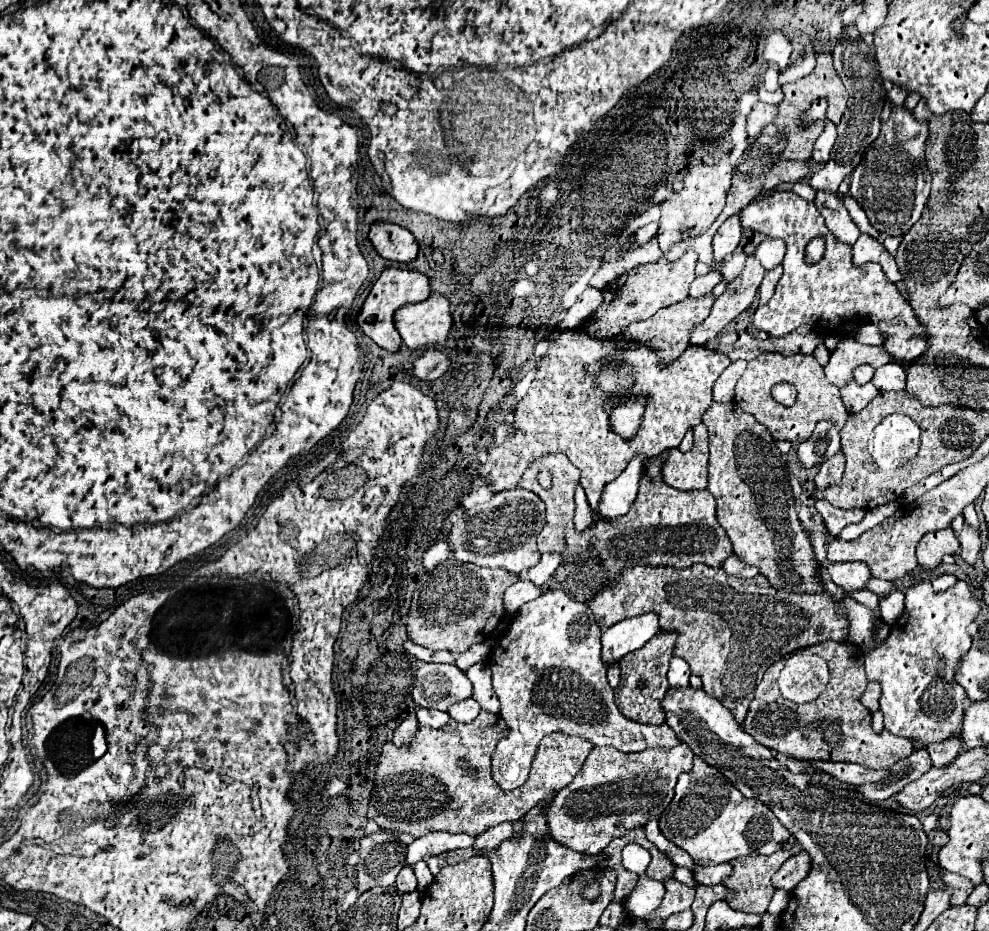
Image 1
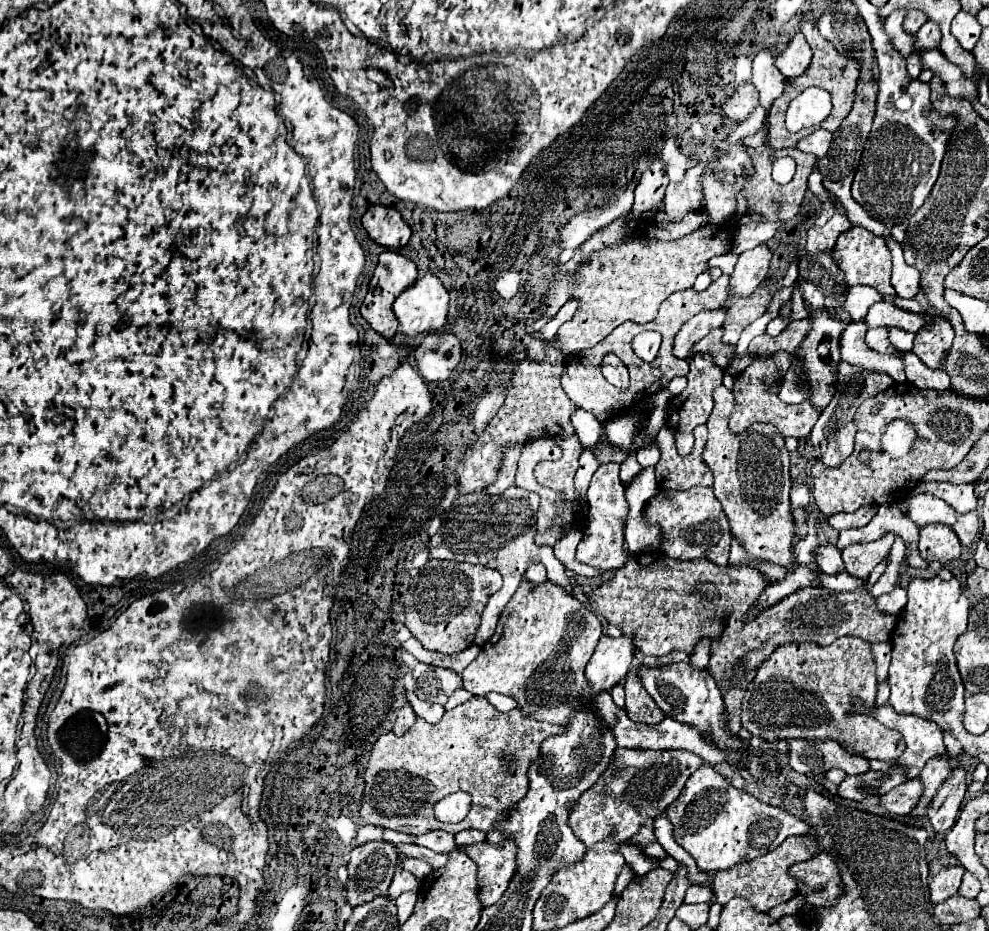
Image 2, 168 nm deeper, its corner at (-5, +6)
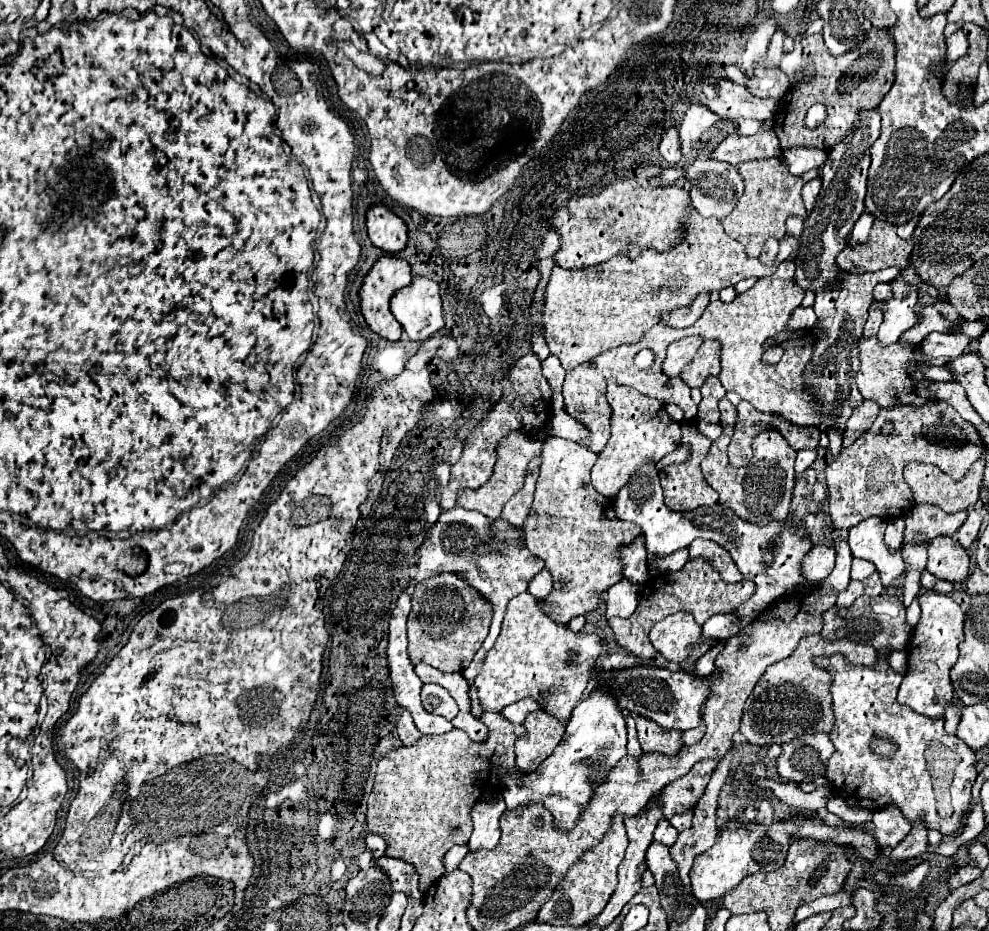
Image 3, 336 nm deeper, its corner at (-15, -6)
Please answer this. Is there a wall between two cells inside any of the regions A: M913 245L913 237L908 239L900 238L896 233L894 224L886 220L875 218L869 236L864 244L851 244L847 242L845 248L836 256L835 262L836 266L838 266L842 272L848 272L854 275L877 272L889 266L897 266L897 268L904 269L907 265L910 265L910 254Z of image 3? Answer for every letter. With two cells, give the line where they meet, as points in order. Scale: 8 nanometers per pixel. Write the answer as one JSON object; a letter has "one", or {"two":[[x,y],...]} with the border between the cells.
{"A":"one"}

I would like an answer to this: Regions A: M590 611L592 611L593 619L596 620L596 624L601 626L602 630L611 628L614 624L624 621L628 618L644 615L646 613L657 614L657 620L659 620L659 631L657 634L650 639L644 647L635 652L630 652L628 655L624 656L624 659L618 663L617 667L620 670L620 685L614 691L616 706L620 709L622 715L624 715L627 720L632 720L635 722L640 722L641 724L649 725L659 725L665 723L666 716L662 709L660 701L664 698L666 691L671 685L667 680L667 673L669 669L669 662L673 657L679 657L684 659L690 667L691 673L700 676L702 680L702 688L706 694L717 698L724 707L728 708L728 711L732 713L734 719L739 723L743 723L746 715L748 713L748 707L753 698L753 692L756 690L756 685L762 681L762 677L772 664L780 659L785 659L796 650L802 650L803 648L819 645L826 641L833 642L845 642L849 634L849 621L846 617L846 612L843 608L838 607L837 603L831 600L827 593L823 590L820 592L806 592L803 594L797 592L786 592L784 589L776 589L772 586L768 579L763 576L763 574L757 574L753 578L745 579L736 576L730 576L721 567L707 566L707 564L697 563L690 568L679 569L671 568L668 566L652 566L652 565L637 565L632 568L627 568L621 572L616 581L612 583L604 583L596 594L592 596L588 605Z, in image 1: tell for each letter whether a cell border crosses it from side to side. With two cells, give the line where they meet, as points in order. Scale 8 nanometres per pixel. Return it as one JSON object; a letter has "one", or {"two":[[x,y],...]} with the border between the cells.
{"A":{"two":[[659,631],[672,632],[676,636],[672,643],[673,656]]}}

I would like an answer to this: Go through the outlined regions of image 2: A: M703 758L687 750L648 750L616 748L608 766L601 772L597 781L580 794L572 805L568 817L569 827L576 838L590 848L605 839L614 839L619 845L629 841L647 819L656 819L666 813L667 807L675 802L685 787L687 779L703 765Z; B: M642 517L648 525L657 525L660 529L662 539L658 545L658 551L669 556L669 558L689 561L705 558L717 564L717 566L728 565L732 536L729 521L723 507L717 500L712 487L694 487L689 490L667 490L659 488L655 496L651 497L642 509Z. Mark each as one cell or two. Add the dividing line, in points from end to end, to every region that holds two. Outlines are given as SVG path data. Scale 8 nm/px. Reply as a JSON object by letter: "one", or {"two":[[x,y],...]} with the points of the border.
{"A":"one","B":"one"}

